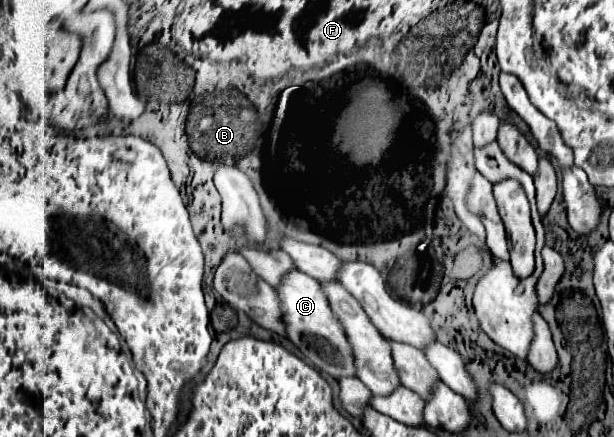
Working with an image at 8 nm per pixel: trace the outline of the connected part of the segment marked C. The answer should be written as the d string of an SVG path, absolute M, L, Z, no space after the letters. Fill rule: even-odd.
M295 269L285 277L283 285L277 291L283 303L283 311L285 311L287 339L309 359L309 363L315 365L319 371L329 373L335 379L357 377L351 345L343 333L343 325L339 325L339 319L335 317L327 301L327 295L323 293L321 283Z

